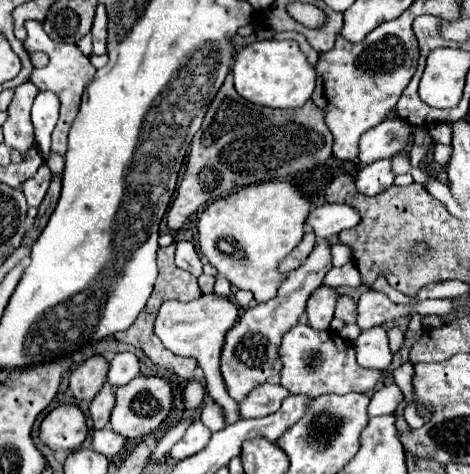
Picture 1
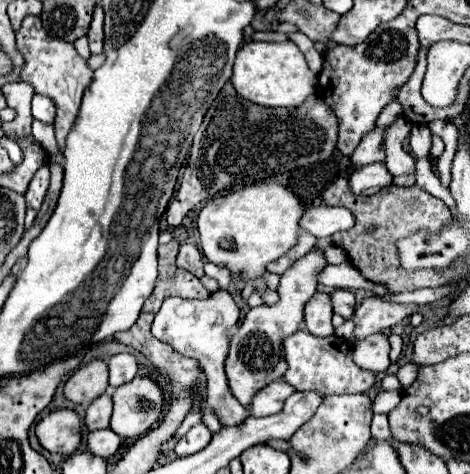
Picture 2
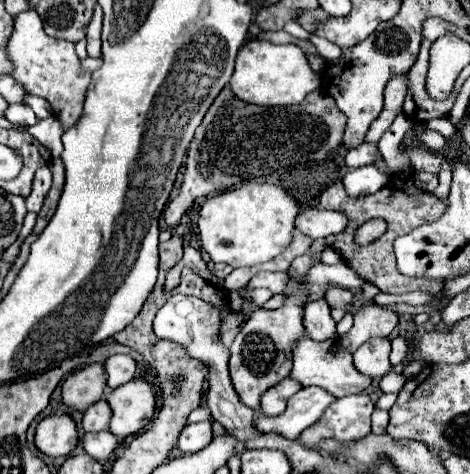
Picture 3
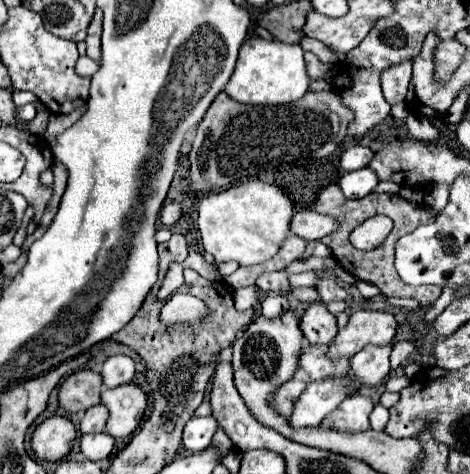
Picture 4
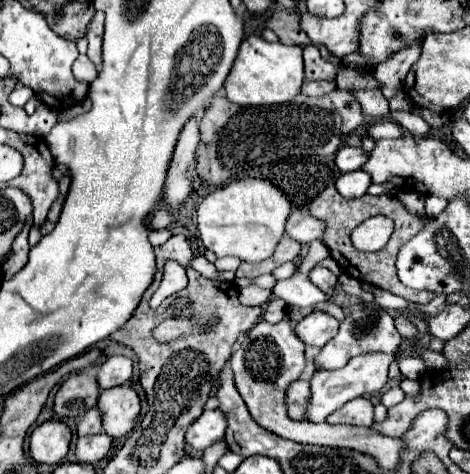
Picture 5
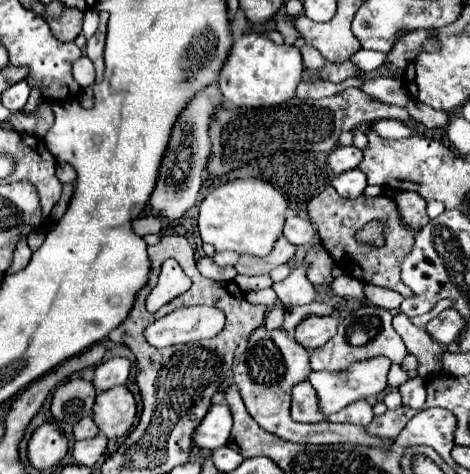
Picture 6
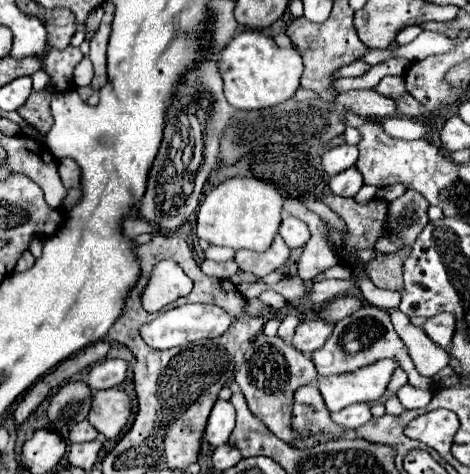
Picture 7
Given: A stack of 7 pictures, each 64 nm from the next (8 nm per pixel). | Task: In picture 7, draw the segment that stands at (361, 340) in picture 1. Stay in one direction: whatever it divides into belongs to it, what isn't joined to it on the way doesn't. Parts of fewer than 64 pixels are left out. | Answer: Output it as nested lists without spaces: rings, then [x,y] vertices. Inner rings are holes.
[[[378,360],[356,372],[318,376],[316,386],[330,412],[338,412],[356,402],[378,400],[390,382],[390,376],[398,364],[394,360]]]

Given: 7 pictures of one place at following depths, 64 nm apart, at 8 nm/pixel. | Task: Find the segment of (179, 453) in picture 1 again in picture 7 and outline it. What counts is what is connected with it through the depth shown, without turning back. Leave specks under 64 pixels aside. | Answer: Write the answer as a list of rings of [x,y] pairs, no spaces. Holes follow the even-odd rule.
[[[218,400],[210,412],[202,442],[212,448],[226,444],[234,430],[234,416],[234,406],[226,400]]]

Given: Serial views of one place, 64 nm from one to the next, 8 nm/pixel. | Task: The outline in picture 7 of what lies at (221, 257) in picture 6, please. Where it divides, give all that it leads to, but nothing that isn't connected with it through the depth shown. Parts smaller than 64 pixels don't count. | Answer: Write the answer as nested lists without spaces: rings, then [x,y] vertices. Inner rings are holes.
[[[210,246],[206,250],[206,258],[214,260],[214,262],[228,262],[228,260],[234,260],[234,250],[230,248],[220,248],[220,246]]]

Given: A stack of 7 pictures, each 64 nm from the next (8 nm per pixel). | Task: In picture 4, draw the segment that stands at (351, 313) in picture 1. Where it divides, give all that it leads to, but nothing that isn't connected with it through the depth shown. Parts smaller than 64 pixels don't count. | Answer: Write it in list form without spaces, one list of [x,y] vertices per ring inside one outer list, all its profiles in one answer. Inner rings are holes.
[[[326,274],[318,280],[318,292],[322,296],[322,302],[338,302],[338,300],[346,300],[348,292],[346,288],[342,288],[340,284],[336,284],[336,278]]]

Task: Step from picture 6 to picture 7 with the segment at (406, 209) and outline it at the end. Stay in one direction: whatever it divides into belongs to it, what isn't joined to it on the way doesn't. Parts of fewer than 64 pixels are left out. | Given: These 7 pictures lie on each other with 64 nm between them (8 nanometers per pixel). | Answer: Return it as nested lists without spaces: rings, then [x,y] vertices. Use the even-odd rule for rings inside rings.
[[[406,190],[400,198],[390,202],[388,210],[388,236],[376,242],[376,248],[384,254],[396,252],[396,248],[404,244],[414,244],[416,236],[428,224],[428,202],[422,194],[414,190]]]

